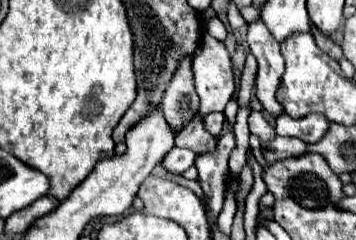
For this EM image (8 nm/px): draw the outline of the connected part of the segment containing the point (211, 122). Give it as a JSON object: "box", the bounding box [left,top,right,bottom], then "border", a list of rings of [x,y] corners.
{"box":[205,113,225,137],"border":[[[209,113],[205,117],[205,129],[213,135],[219,137],[223,133],[223,123],[225,123],[225,115],[223,113]]]}

